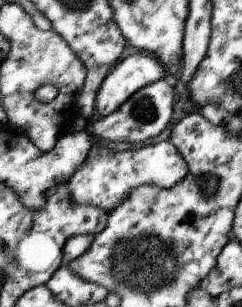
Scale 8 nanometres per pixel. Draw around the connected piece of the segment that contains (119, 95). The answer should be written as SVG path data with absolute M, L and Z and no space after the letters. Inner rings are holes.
M130 54L123 58L98 90L97 110L100 117L112 114L138 89L165 78L167 71L159 59L150 54Z

